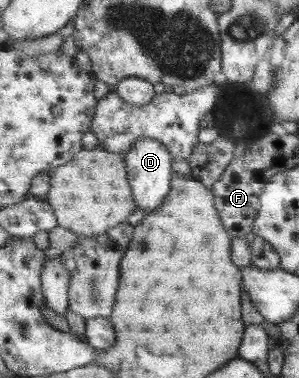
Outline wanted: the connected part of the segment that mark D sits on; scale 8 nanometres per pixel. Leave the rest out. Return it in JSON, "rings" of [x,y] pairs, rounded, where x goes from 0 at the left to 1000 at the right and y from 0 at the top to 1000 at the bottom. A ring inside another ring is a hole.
{"rings":[[[502,362],[465,365],[441,378],[435,397],[415,413],[425,429],[428,463],[438,495],[448,500],[448,524],[465,550],[492,566],[545,542],[565,516],[582,466],[582,415],[569,394],[528,368]]]}

